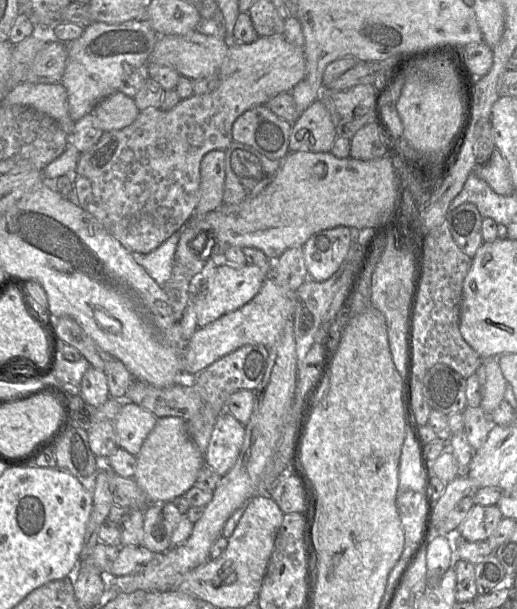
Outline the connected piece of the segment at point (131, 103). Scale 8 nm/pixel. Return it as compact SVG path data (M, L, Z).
M118 91L103 98L92 111L97 120L97 126L103 132L120 130L129 126L139 113L140 110L134 99Z

